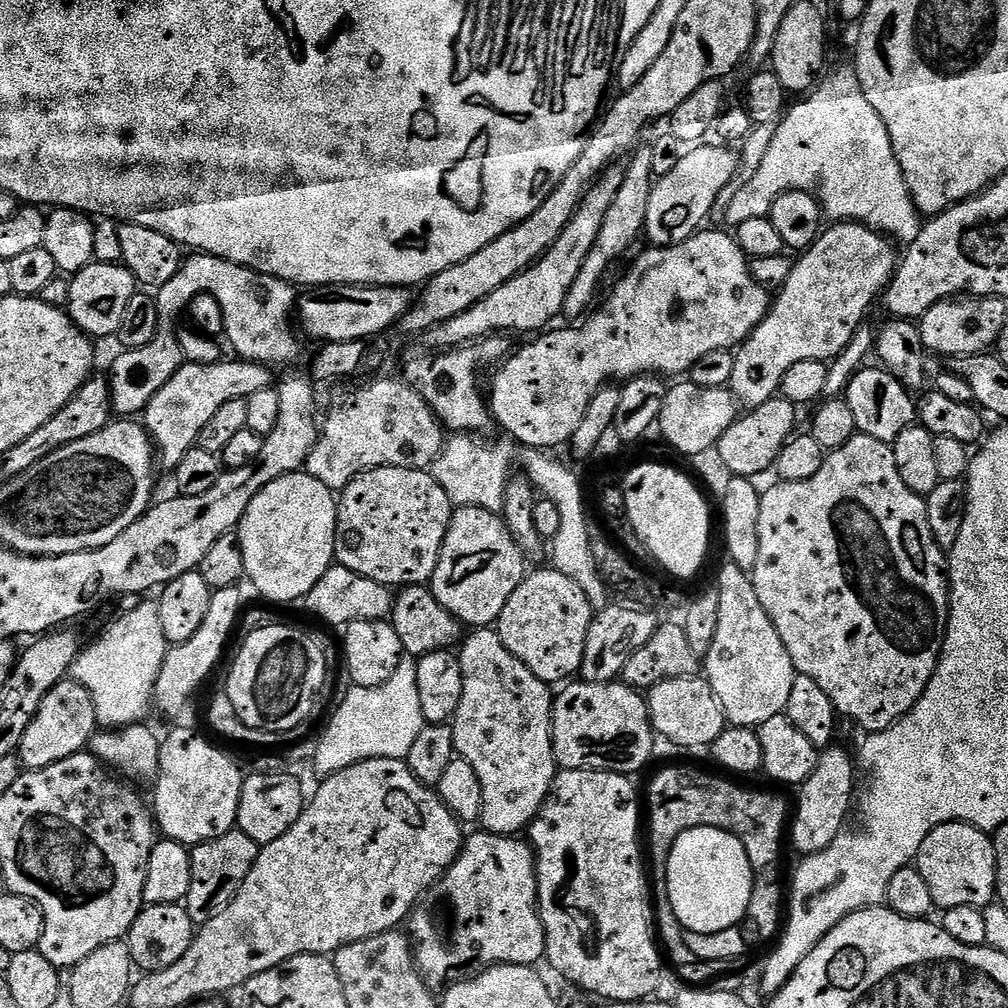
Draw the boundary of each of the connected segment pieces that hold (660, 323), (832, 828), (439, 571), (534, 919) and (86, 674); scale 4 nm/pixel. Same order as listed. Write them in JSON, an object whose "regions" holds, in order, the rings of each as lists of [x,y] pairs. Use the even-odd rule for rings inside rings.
{"regions":[[[[701,230],[697,232],[695,236],[689,238],[684,244],[671,244],[669,248],[649,247],[647,249],[649,252],[642,253],[641,256],[637,258],[636,265],[617,282],[616,289],[608,296],[608,301],[606,301],[604,305],[601,303],[599,307],[583,321],[583,324],[585,323],[584,328],[576,329],[576,326],[568,326],[572,328],[560,328],[557,332],[548,330],[543,334],[537,335],[535,338],[529,339],[532,341],[530,341],[529,344],[522,345],[517,352],[515,349],[515,351],[491,373],[493,376],[492,392],[490,388],[490,407],[492,409],[493,421],[495,421],[497,425],[501,424],[501,426],[513,436],[509,437],[511,437],[517,445],[523,446],[523,444],[525,444],[525,449],[552,450],[548,448],[556,448],[559,444],[567,445],[569,441],[571,441],[574,430],[578,430],[578,426],[582,423],[582,418],[586,418],[586,406],[590,406],[594,394],[598,394],[598,390],[605,387],[609,382],[616,382],[616,379],[620,379],[620,382],[627,382],[637,376],[651,376],[653,374],[661,378],[676,376],[679,372],[688,374],[691,373],[694,362],[698,362],[698,358],[703,358],[705,354],[710,354],[714,350],[735,350],[739,348],[740,345],[747,340],[748,335],[768,317],[770,292],[769,289],[765,288],[763,284],[759,284],[759,282],[752,277],[749,257],[745,256],[743,250],[738,246],[735,235],[729,234],[727,231],[724,232],[707,232],[707,230]]],[[[839,746],[823,749],[818,766],[814,766],[814,774],[799,785],[798,792],[800,801],[796,804],[796,817],[793,815],[790,820],[790,838],[792,834],[793,846],[800,851],[801,857],[805,857],[818,850],[826,850],[826,846],[830,846],[830,842],[834,842],[849,823],[848,811],[851,808],[853,811],[854,797],[858,792],[858,768],[853,753],[851,756]]],[[[481,508],[453,511],[430,587],[434,598],[438,598],[461,625],[472,630],[495,625],[502,614],[502,606],[510,602],[510,594],[518,590],[525,575],[524,556],[497,513]]],[[[476,830],[463,841],[463,848],[444,875],[408,913],[406,935],[412,946],[412,958],[429,988],[440,990],[455,981],[467,980],[476,975],[477,966],[481,969],[493,964],[536,966],[545,959],[536,853],[531,843],[521,840]]],[[[145,598],[142,606],[117,615],[117,620],[89,648],[87,645],[81,650],[72,664],[71,679],[90,690],[96,722],[101,729],[115,730],[139,724],[148,708],[150,712],[153,707],[152,691],[170,645],[162,634],[160,605],[151,599]]]]}

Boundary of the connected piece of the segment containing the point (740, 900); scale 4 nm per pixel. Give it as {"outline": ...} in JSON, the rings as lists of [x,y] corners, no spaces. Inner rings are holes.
{"outline":[[[726,829],[686,830],[674,842],[668,858],[666,898],[685,933],[717,934],[737,927],[750,906],[753,875],[742,842]]]}

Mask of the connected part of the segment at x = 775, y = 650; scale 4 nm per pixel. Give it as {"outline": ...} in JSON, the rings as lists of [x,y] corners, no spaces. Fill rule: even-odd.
{"outline":[[[728,562],[725,565],[720,572],[718,585],[718,634],[714,637],[714,646],[710,646],[710,654],[703,657],[702,672],[722,706],[725,721],[734,728],[759,729],[760,725],[770,722],[770,718],[784,712],[786,702],[790,702],[790,690],[794,687],[794,678],[798,673],[790,662],[790,654],[786,654],[786,646],[782,646],[782,638],[778,638],[774,622],[770,622],[766,610],[762,610],[762,602],[758,602],[751,575],[734,563]]]}

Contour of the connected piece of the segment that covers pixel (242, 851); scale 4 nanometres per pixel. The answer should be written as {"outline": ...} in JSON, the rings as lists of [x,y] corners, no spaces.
{"outline":[[[238,830],[222,834],[222,838],[214,838],[210,842],[202,842],[191,849],[192,861],[190,862],[190,890],[186,907],[188,916],[193,925],[199,926],[210,922],[210,918],[218,918],[230,902],[242,890],[242,882],[246,882],[246,874],[254,866],[258,858],[261,845],[254,842],[254,838],[246,838]]]}

